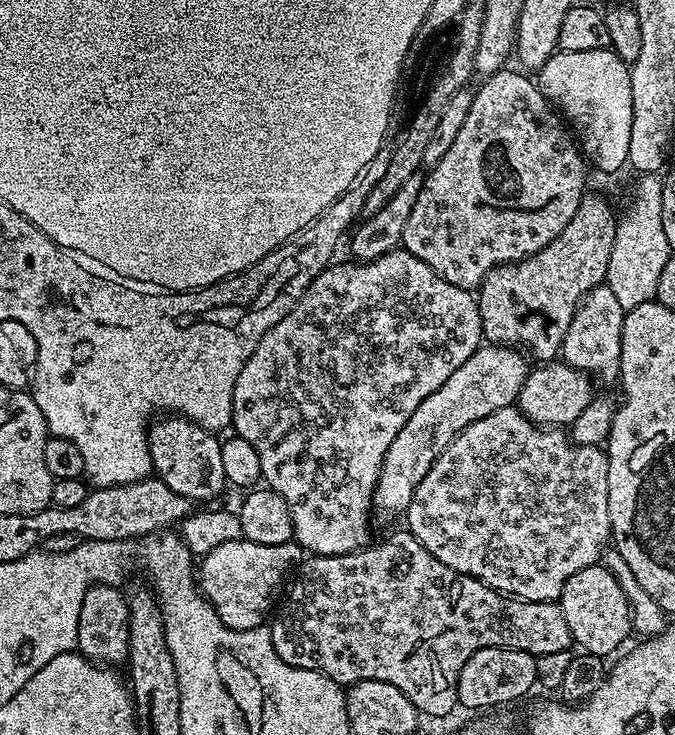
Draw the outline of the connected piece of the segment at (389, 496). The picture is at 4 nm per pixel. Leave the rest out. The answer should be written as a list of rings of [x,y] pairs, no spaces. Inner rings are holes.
[[[481,346],[475,354],[466,358],[446,382],[430,398],[426,398],[410,414],[406,426],[398,430],[394,442],[386,450],[375,477],[376,489],[371,489],[370,500],[384,512],[403,513],[412,501],[418,482],[430,470],[441,450],[468,424],[478,418],[486,418],[503,408],[517,403],[520,387],[524,384],[526,367],[511,349],[504,346]]]

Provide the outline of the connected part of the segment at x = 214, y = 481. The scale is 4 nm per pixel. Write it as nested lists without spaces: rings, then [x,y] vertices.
[[[172,414],[169,420],[160,420],[153,428],[151,425],[146,433],[152,468],[158,479],[170,486],[170,490],[198,502],[198,499],[212,496],[220,487],[225,487],[221,441],[201,424],[179,414]]]

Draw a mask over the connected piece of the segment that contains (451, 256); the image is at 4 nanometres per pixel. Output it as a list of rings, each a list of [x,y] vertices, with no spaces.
[[[493,71],[483,81],[485,84],[481,86],[477,94],[471,97],[466,120],[462,122],[462,128],[459,130],[457,138],[451,143],[450,150],[442,155],[442,160],[433,168],[427,169],[426,175],[428,177],[426,175],[423,177],[418,190],[418,202],[414,202],[414,210],[410,210],[410,218],[406,218],[406,226],[404,227],[402,247],[405,252],[414,254],[414,258],[424,262],[426,266],[432,268],[436,275],[442,277],[446,282],[469,290],[479,289],[484,282],[484,278],[489,276],[497,267],[531,258],[535,252],[544,252],[548,244],[554,242],[554,238],[558,238],[558,234],[562,234],[562,230],[566,230],[570,218],[579,210],[580,204],[586,200],[586,194],[584,194],[584,183],[588,180],[588,172],[584,169],[586,157],[581,145],[574,139],[569,125],[561,119],[557,109],[549,104],[548,99],[541,94],[535,83],[524,77],[527,75],[523,71],[504,71]]]

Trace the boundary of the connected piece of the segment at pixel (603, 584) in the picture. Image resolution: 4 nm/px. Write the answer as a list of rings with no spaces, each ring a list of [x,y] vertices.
[[[593,566],[575,572],[564,584],[564,589],[560,592],[558,607],[560,613],[564,615],[566,626],[572,635],[573,641],[575,641],[577,645],[581,644],[581,646],[584,647],[581,649],[589,656],[608,658],[608,655],[610,655],[627,636],[630,636],[627,600],[619,588],[619,584],[613,579],[611,573],[608,572],[605,567]]]

